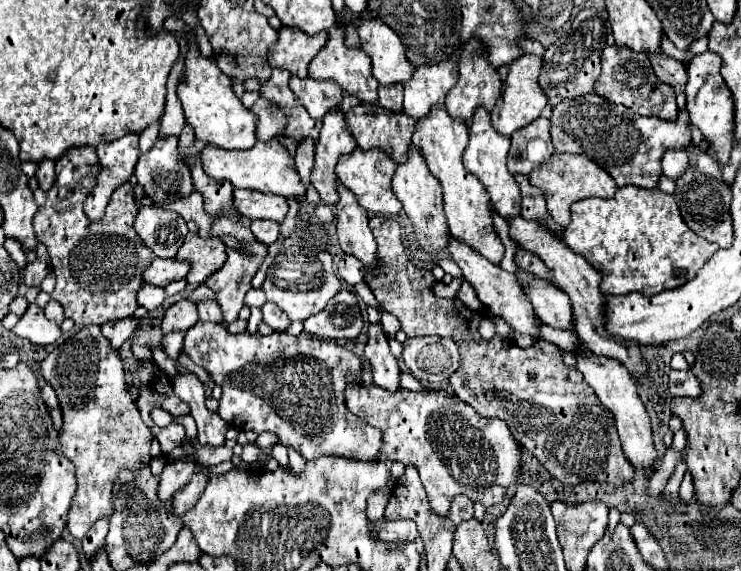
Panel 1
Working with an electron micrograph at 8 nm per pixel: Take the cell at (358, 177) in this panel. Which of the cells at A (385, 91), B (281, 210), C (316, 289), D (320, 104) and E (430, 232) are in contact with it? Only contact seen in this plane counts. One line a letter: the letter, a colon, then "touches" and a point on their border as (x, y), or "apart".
A: apart
B: apart
C: apart
D: apart
E: touches (392, 189)

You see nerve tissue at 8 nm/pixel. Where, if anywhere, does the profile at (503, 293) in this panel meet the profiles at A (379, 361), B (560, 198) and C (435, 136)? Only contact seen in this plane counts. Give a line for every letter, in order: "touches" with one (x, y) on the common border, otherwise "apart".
A: apart
B: apart
C: touches (473, 249)

